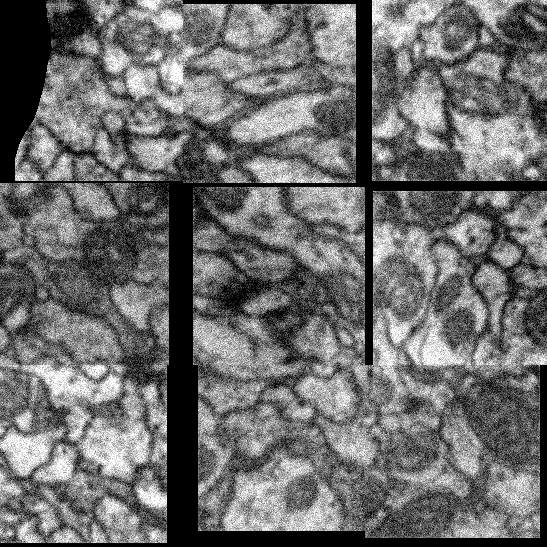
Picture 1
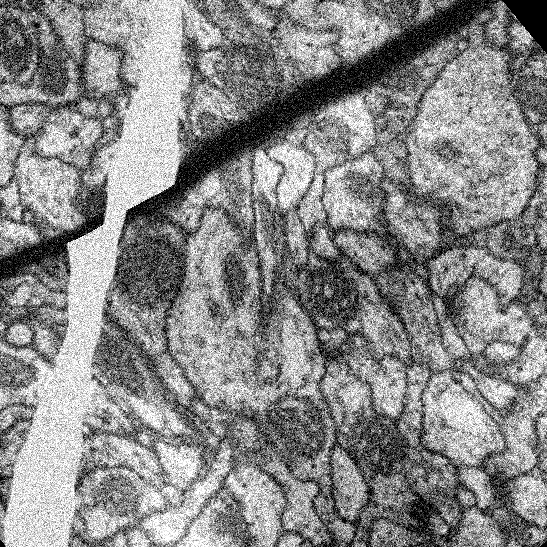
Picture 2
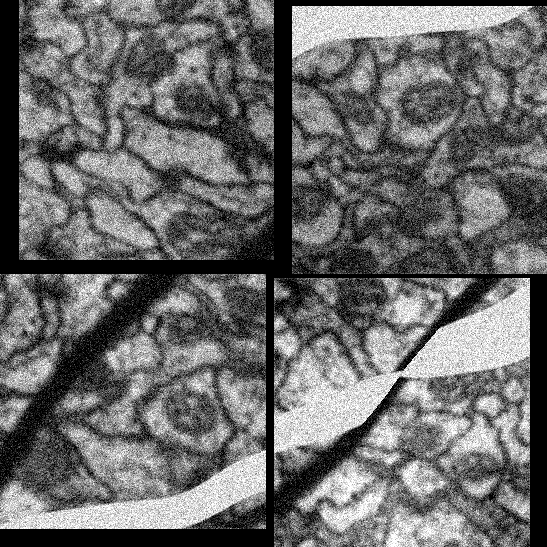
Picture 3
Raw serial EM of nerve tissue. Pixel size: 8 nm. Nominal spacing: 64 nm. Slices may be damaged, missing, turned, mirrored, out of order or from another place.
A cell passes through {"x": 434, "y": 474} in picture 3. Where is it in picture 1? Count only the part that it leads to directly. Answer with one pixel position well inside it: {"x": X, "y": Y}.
{"x": 258, "y": 429}

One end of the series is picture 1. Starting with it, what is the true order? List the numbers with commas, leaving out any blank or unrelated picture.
1, 2, 3

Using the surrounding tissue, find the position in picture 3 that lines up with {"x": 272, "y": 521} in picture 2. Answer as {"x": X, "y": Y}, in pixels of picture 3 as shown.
{"x": 147, "y": 143}

